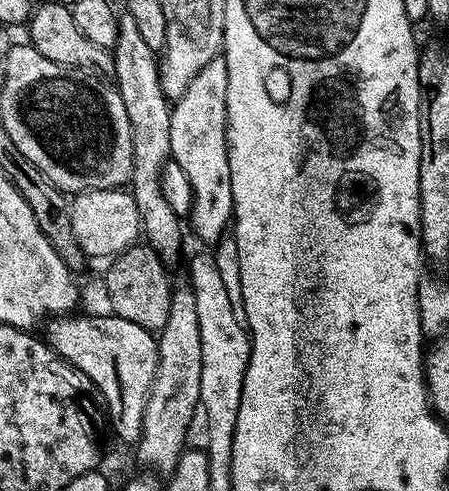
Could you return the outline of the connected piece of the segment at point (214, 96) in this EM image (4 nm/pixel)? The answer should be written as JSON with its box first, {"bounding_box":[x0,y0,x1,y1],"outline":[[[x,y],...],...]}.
{"bounding_box":[170,55,233,241],"outline":[[[215,55],[187,89],[177,97],[171,110],[170,159],[185,170],[193,202],[189,213],[191,228],[203,240],[218,241],[228,231],[233,220],[233,186],[229,178],[227,153],[227,90],[229,76],[222,55]]]}

